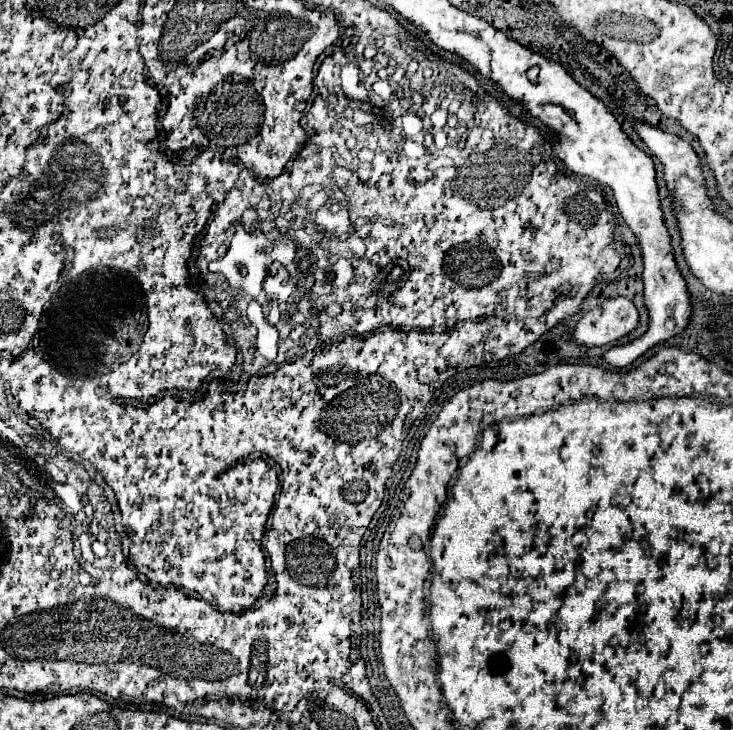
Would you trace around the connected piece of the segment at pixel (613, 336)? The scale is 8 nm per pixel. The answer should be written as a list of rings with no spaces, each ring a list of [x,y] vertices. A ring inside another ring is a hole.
[[[607,298],[603,308],[597,306],[583,314],[575,328],[575,340],[585,346],[605,346],[631,334],[637,324],[639,312],[631,300]]]

